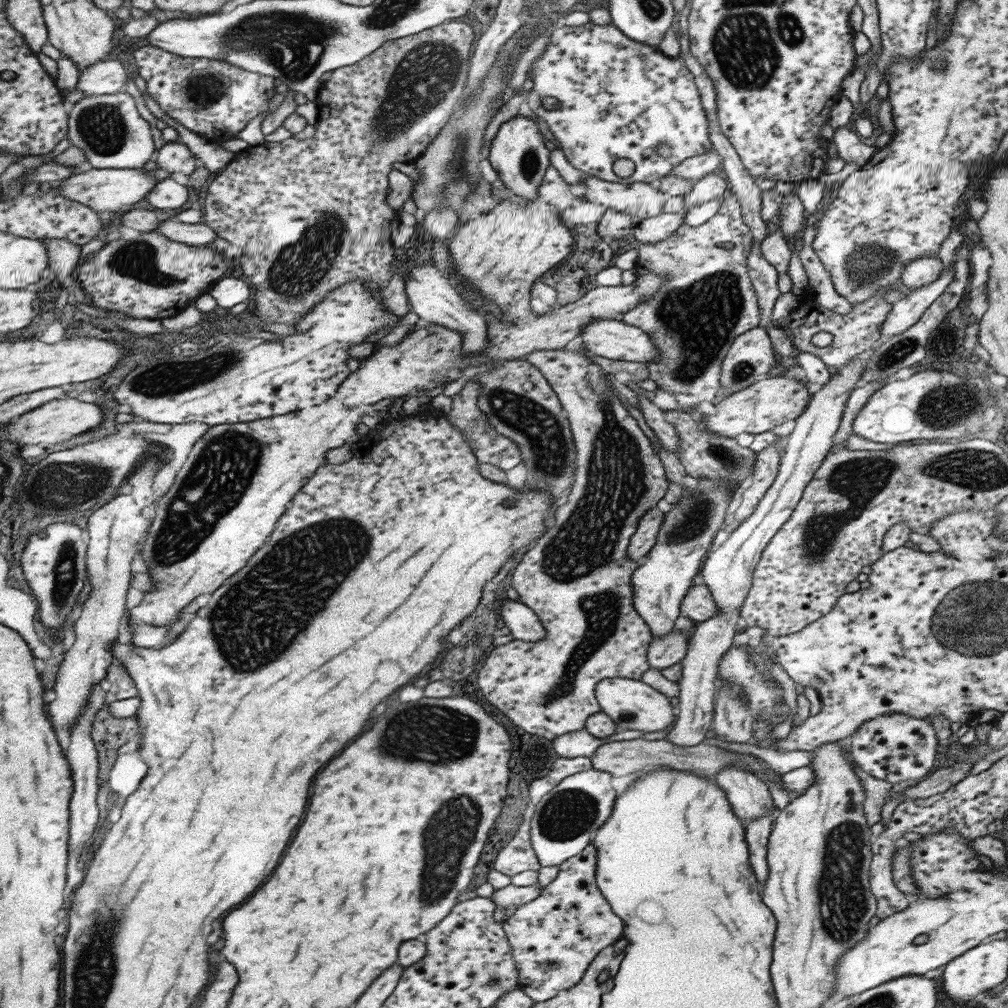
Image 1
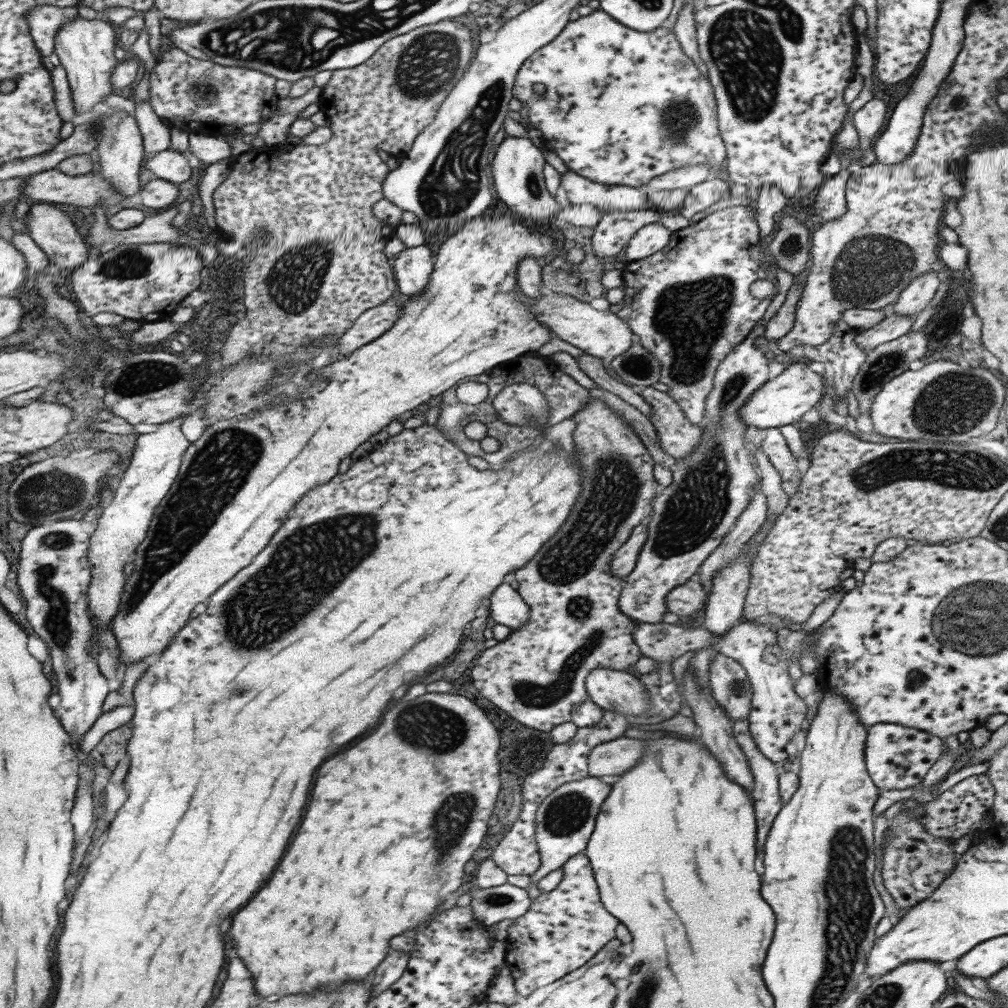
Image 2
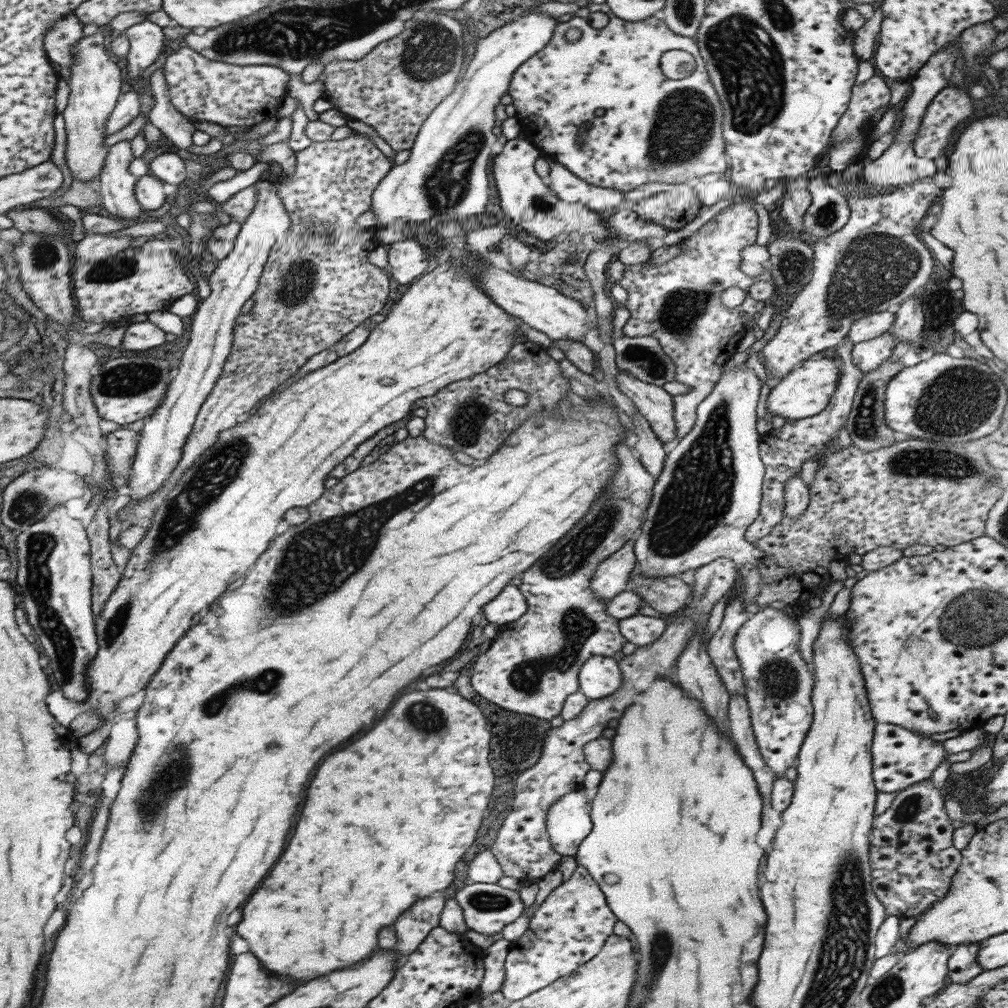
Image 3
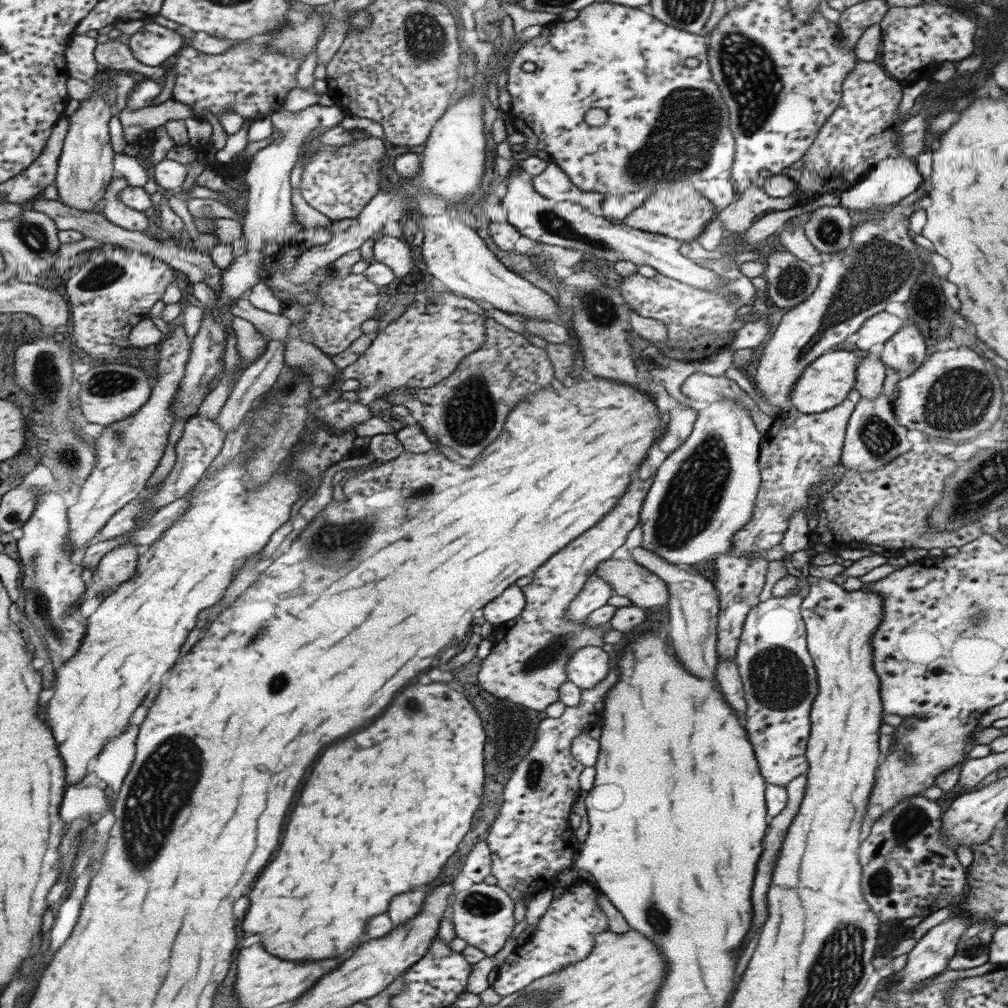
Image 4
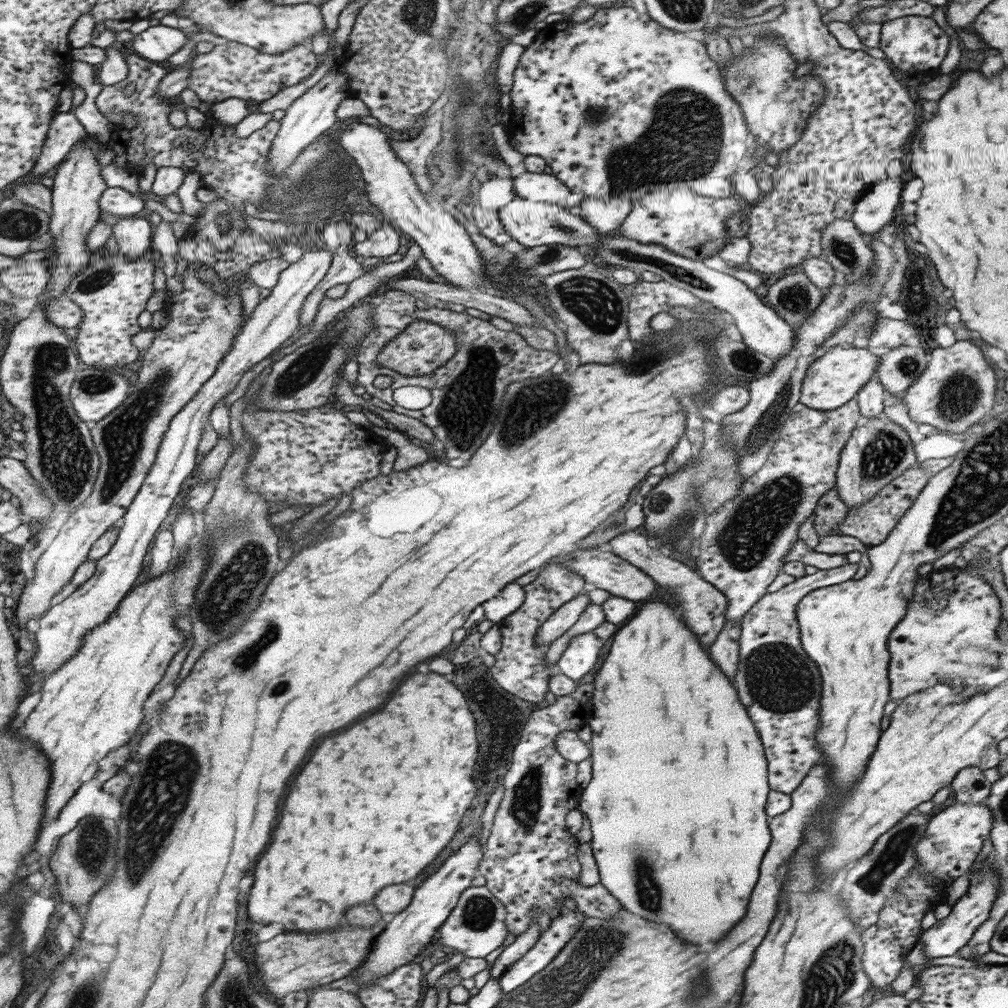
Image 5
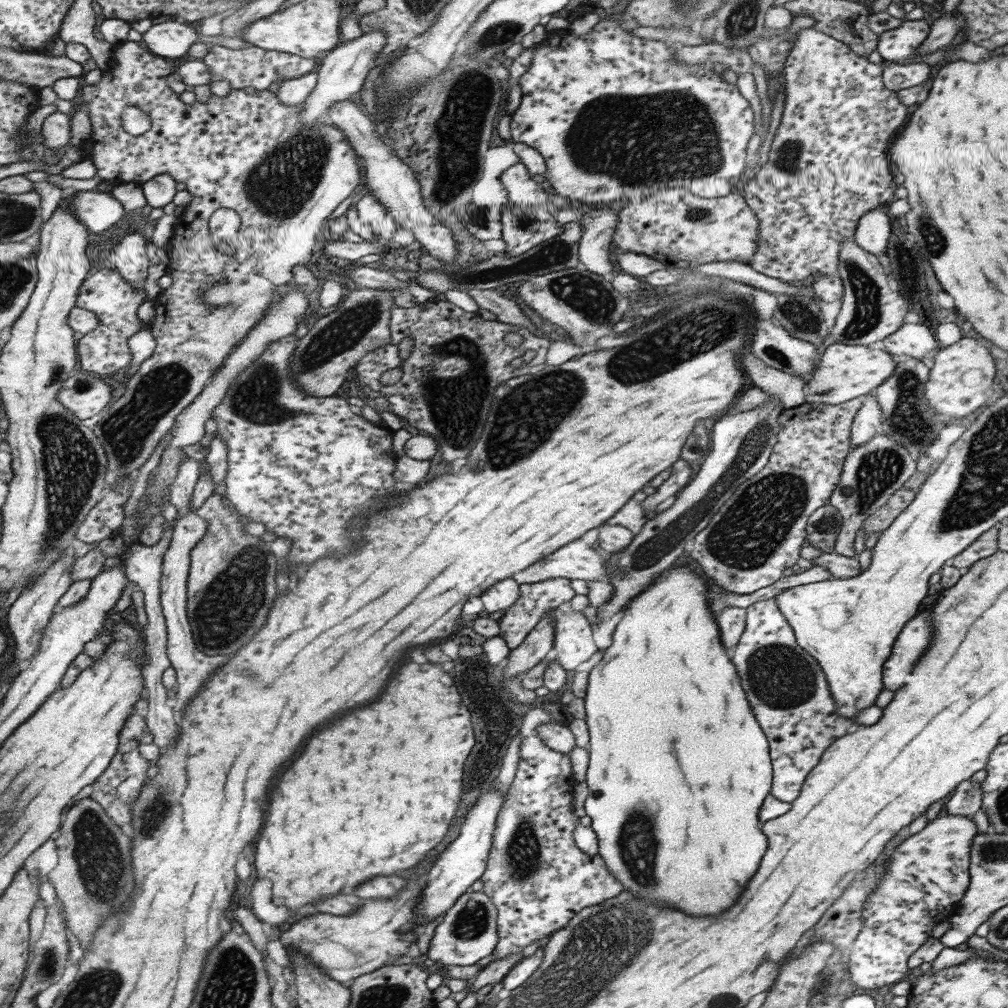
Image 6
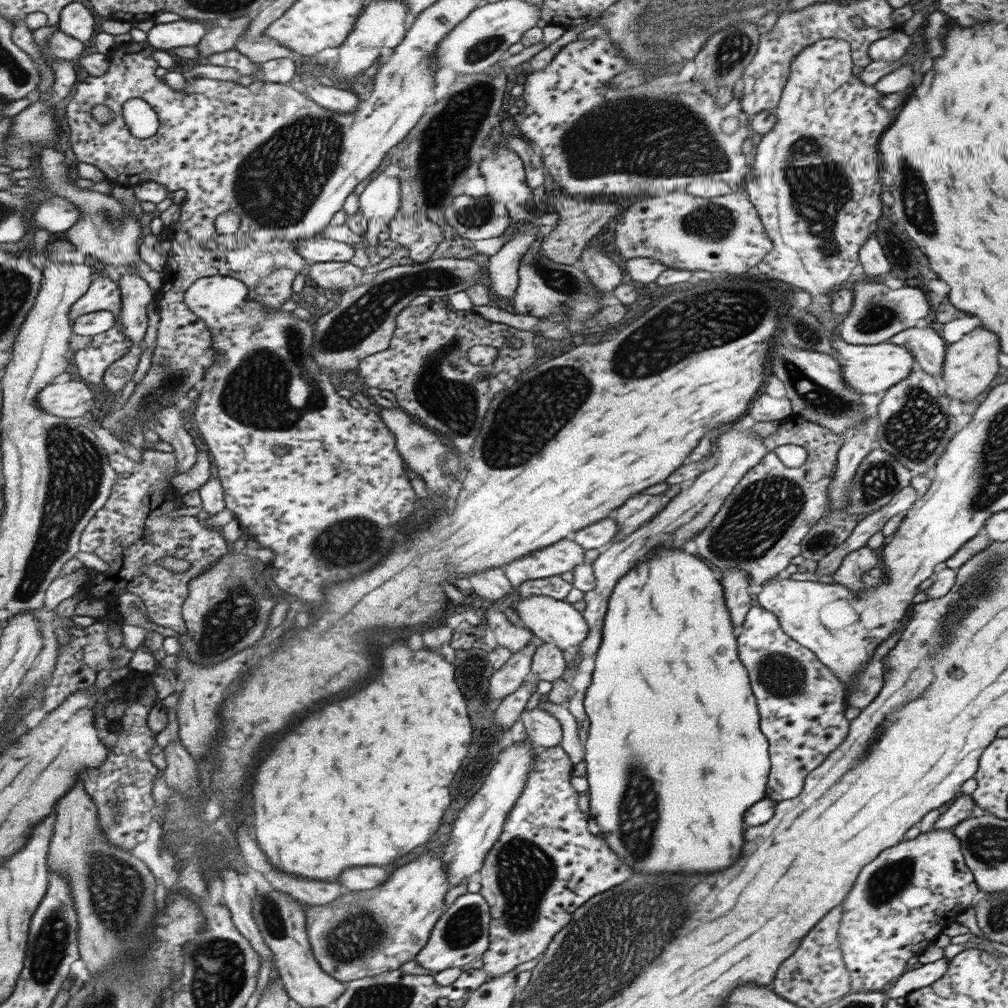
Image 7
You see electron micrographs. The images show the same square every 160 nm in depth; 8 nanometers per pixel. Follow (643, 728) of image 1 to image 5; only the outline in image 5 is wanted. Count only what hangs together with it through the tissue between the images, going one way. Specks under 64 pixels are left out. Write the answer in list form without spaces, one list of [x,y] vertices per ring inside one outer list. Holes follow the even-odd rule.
[[[591,632],[572,636],[560,658],[555,662],[556,671],[571,680],[583,678],[587,672],[593,670],[597,652],[602,646],[603,641]]]

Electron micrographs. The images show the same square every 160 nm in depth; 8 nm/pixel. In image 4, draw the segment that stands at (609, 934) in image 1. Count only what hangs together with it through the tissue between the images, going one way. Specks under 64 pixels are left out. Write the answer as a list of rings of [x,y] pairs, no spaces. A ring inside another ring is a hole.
[[[577,880],[577,884],[569,884],[561,897],[551,899],[547,910],[541,915],[535,930],[529,935],[529,938],[519,946],[516,946],[513,953],[508,955],[503,962],[496,967],[496,979],[490,986],[495,994],[500,997],[509,996],[517,992],[520,988],[525,988],[533,980],[540,979],[548,974],[560,971],[565,965],[583,960],[589,954],[593,944],[593,937],[600,932],[607,931],[607,919],[605,915],[596,906],[596,887],[591,882]]]

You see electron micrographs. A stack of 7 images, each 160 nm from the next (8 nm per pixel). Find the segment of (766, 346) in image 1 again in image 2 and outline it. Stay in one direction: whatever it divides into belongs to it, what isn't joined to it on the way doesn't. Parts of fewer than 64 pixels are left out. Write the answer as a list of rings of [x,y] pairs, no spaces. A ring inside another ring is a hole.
[[[755,326],[727,356],[716,366],[713,388],[704,402],[707,418],[700,428],[698,443],[683,458],[676,459],[671,467],[671,482],[662,487],[652,500],[652,510],[647,517],[647,536],[640,546],[632,571],[624,578],[617,601],[618,609],[635,621],[655,624],[667,612],[664,598],[674,586],[683,584],[689,576],[698,572],[700,564],[719,546],[721,539],[733,527],[737,517],[748,507],[754,495],[754,484],[760,478],[752,467],[750,450],[745,447],[745,429],[748,427],[740,417],[740,408],[745,401],[767,380],[767,363],[763,353],[753,344],[757,336],[763,336],[764,326]]]

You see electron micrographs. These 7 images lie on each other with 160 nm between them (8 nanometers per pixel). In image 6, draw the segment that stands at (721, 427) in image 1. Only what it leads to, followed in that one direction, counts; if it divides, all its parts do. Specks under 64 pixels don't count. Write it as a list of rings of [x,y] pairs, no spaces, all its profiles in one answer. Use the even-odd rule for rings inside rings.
[[[841,341],[827,345],[820,354],[812,376],[804,384],[807,403],[841,404],[847,400],[871,394],[893,374],[896,362],[885,349],[871,349],[865,345],[848,345]]]

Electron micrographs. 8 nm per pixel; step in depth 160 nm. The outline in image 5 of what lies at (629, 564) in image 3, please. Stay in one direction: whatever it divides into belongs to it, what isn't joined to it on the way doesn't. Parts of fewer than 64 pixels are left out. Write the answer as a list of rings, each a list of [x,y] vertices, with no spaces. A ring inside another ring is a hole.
[[[584,592],[562,604],[549,615],[534,634],[534,644],[548,646],[577,620],[586,604],[591,603]]]

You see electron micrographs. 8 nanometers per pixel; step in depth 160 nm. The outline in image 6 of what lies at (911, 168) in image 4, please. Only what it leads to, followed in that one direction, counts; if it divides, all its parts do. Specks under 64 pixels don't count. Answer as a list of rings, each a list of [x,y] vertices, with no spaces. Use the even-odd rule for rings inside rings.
[[[891,197],[885,198],[880,206],[866,212],[857,223],[853,233],[854,243],[864,252],[881,254],[885,252],[889,243],[889,218],[885,215]]]

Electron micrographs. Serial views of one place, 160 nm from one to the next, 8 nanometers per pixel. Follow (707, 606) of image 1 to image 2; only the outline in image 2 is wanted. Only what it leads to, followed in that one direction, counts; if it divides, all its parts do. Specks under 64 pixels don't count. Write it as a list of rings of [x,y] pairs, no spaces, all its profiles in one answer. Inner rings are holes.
[[[687,579],[683,584],[674,586],[666,592],[664,603],[667,612],[677,616],[693,616],[705,608],[704,587]]]

